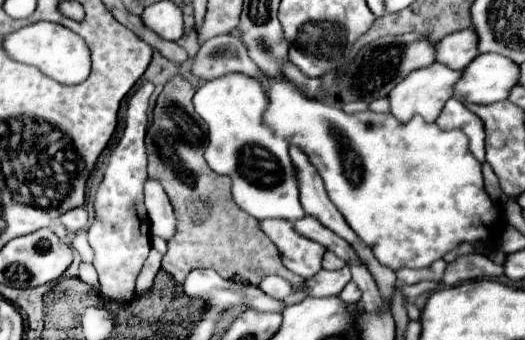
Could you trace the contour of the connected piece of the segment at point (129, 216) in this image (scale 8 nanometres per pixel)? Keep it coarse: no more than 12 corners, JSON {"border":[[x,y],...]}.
{"border":[[152,84],[96,192],[88,230],[104,296],[134,298],[150,252],[144,134]]}

